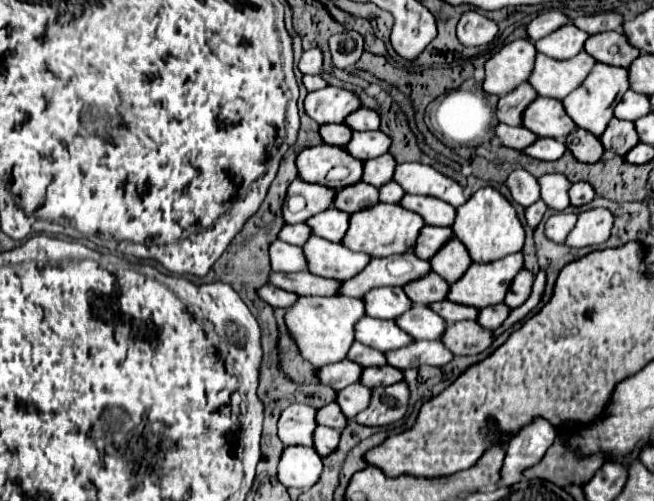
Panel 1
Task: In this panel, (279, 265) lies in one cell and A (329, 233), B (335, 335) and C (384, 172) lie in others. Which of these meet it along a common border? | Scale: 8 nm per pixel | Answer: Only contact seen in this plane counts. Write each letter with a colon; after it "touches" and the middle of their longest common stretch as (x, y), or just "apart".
A: apart
B: apart
C: apart

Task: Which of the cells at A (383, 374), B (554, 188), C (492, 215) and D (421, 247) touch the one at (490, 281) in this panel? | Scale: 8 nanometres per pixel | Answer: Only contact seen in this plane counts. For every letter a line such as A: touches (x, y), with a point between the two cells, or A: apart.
A: apart
B: apart
C: touches (497, 259)
D: apart

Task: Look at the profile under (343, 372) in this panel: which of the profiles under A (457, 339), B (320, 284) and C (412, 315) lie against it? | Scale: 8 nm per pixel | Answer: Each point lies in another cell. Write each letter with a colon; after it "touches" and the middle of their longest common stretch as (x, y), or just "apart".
A: apart
B: apart
C: apart

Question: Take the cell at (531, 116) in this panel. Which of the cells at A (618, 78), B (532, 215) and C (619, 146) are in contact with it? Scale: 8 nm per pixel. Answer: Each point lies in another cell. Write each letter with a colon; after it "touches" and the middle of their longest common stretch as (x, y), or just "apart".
A: touches (568, 114)
B: apart
C: apart

